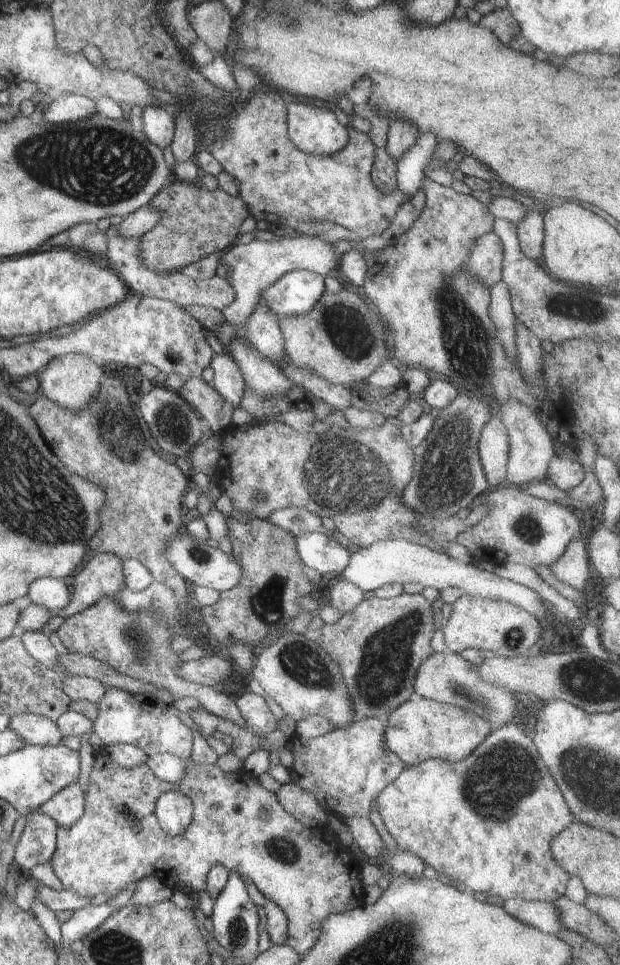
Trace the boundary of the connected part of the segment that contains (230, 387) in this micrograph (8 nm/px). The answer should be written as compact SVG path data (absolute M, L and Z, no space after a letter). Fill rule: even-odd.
M215 352L209 366L214 373L210 384L235 408L240 406L246 384L236 361L228 353Z

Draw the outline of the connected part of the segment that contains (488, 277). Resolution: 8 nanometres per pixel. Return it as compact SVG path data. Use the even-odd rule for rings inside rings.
M494 232L484 233L477 238L467 262L462 268L490 288L502 278L503 244Z

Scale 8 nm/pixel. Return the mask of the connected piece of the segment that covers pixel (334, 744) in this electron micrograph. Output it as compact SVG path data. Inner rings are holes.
M360 718L351 725L336 728L332 732L311 739L302 739L295 734L287 739L285 747L292 754L292 766L287 768L290 783L294 783L304 792L313 794L315 801L326 813L331 813L341 820L345 817L360 817L368 819L376 797L406 768L403 762L390 749L385 747L386 725L375 718Z

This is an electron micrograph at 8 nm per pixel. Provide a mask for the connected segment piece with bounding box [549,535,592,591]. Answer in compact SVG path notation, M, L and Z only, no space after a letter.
M580 535L549 567L559 580L576 590L583 590L589 575L592 574L587 555L587 538Z

